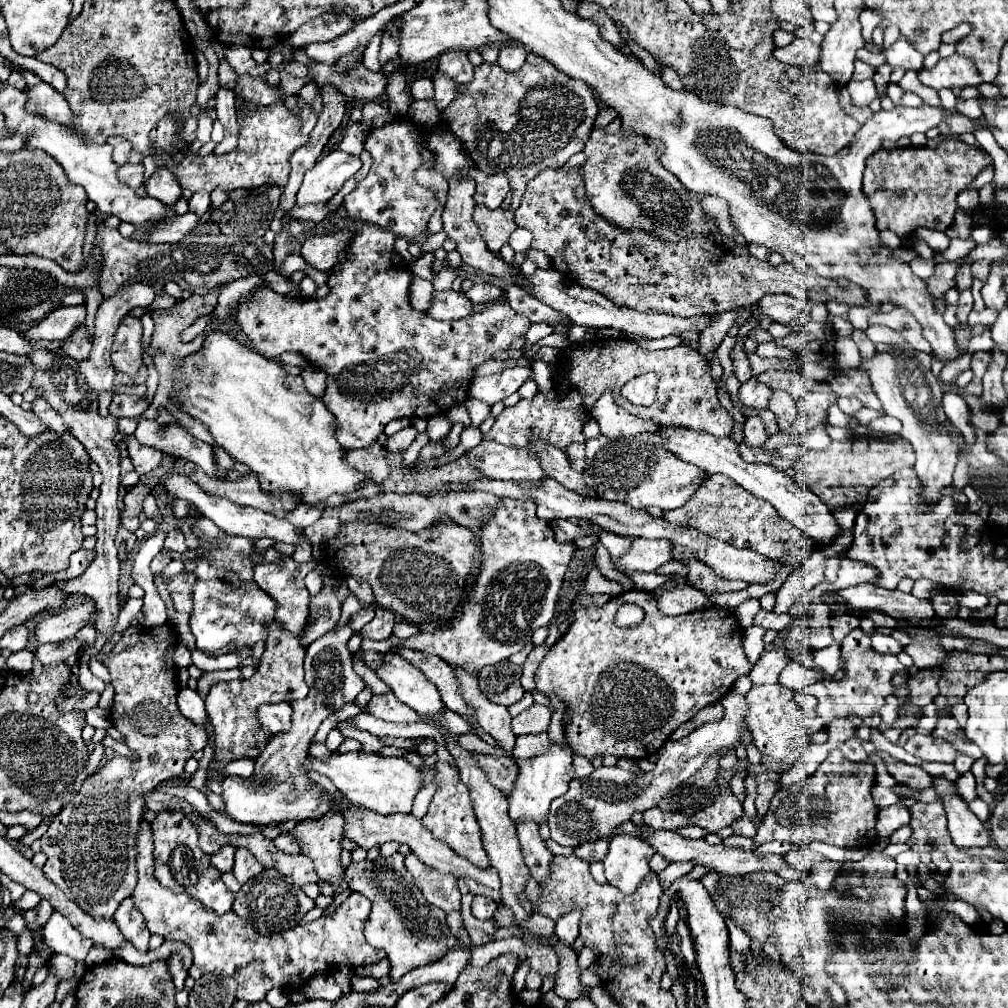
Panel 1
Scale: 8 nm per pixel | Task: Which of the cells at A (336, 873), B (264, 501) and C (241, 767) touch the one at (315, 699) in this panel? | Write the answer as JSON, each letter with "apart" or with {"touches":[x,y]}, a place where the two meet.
{"A":{"touches":[316,817]},"B":"apart","C":{"touches":[241,775]}}

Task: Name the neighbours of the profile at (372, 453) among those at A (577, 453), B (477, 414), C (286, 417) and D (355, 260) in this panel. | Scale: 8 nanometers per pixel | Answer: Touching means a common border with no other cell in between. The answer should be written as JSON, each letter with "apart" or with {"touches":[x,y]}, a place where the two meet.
{"A":"apart","B":"apart","C":{"touches":[356,468]},"D":{"touches":[361,447]}}

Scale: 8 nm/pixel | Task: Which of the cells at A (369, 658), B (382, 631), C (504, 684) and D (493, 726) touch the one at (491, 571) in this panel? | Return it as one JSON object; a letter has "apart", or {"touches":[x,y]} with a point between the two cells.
{"A":{"touches":[372,650]},"B":{"touches":[377,640]},"C":{"touches":[492,664]},"D":{"touches":[465,672]}}

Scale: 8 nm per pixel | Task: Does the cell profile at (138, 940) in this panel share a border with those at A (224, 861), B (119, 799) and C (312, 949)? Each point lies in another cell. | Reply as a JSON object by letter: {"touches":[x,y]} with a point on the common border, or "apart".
{"A":"apart","B":{"touches":[120,904]},"C":{"touches":[141,915]}}

